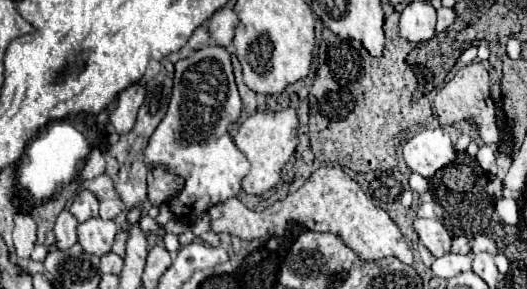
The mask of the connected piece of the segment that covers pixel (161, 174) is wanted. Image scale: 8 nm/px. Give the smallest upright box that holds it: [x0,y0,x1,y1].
[147,170,177,206]

